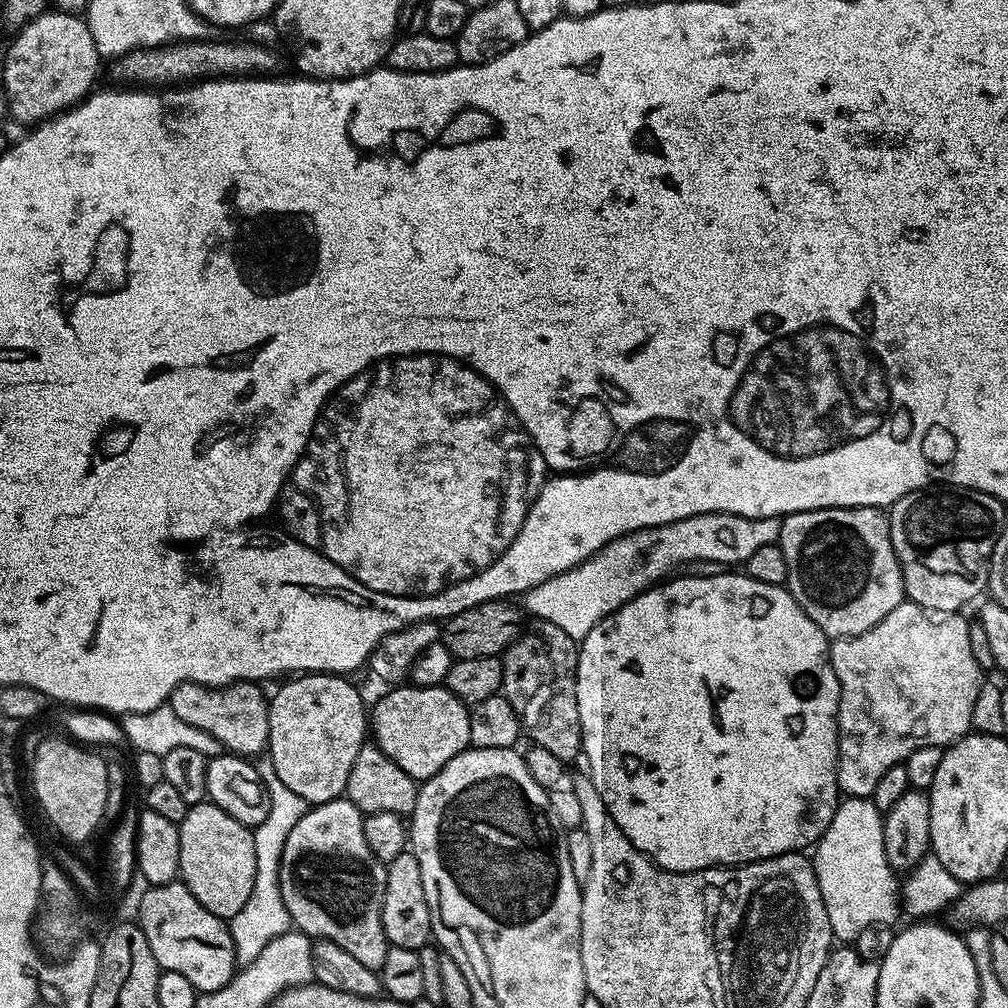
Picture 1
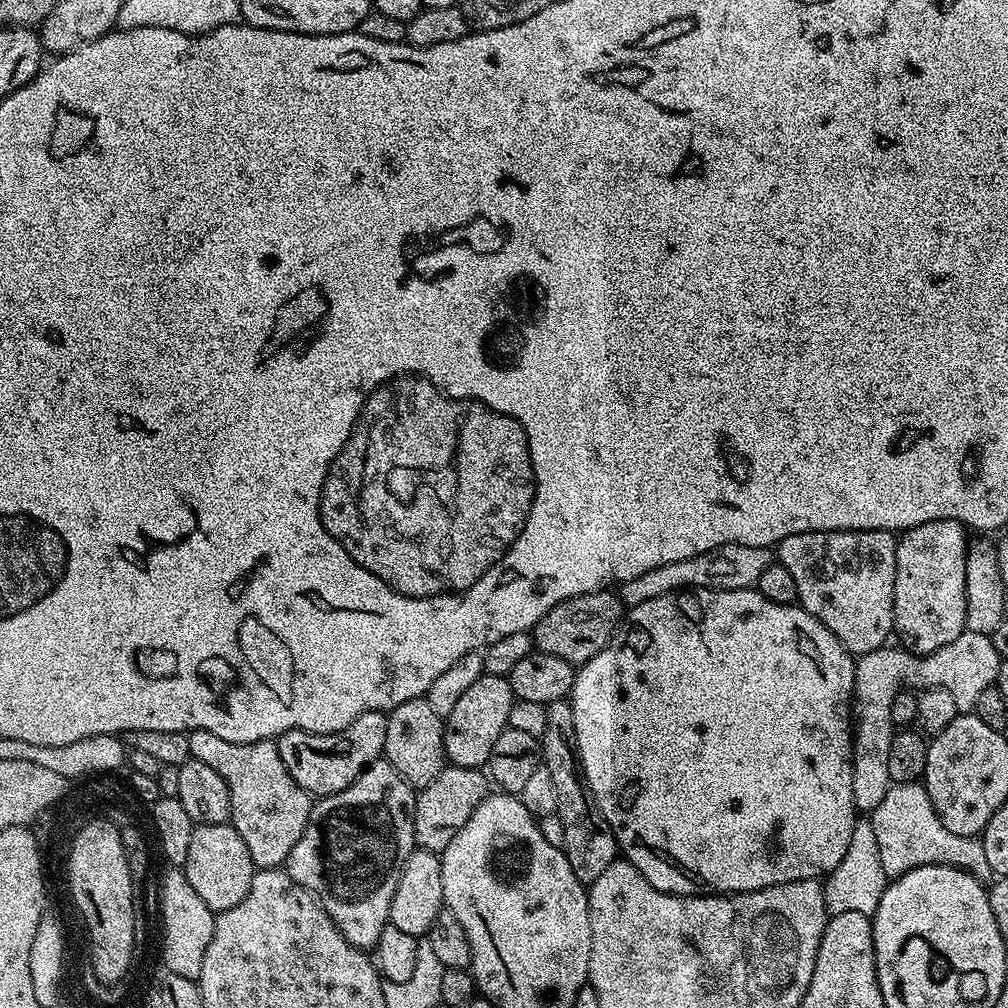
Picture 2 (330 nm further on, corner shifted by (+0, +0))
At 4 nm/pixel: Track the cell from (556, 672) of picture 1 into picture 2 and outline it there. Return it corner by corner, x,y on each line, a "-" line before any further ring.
567,699
547,705
548,725
542,737
542,764
550,770
554,778
554,787
558,790
556,815
562,818
562,827
566,830
564,857
570,862
574,874
581,884
591,886
606,868
618,859
616,836
603,816
599,815
590,799
590,793
578,771
578,753
574,747
576,731
571,703

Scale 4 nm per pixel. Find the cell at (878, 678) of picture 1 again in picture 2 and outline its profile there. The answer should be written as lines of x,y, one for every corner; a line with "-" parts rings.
965,630
954,642
946,642
938,650
925,656
917,656
903,647
885,646
867,652
855,661
854,686
852,687
852,789
856,811
870,814
886,798
892,784
886,758
890,754
890,742
894,735
894,725
890,718
890,702
894,694
905,686
912,690
941,688
950,690
954,697
957,713
968,714
978,702
982,690
993,687
998,674
1001,658
994,650
991,636
974,634

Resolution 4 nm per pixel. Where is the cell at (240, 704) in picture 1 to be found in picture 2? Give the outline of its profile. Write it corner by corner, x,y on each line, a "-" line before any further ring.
194,730
188,733
190,757
198,762
206,762
226,782
230,790
231,825
238,830
242,842
246,842
246,850
250,850
250,858
257,869
278,868
287,861
290,850
294,850
294,842
302,838
308,819
312,813
313,797
294,778
290,778
290,770
282,762
282,754
278,754
275,743
271,740
259,740
253,744
226,742
226,738
218,738
218,734
210,734
210,730

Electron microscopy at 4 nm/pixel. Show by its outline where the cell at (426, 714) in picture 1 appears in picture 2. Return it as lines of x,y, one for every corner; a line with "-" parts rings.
489,676
478,678
457,705
444,720
444,754
449,765
457,768
483,769
490,758
490,750
494,750
494,742
498,742
498,734
508,727
510,710
514,703
512,687
507,676

